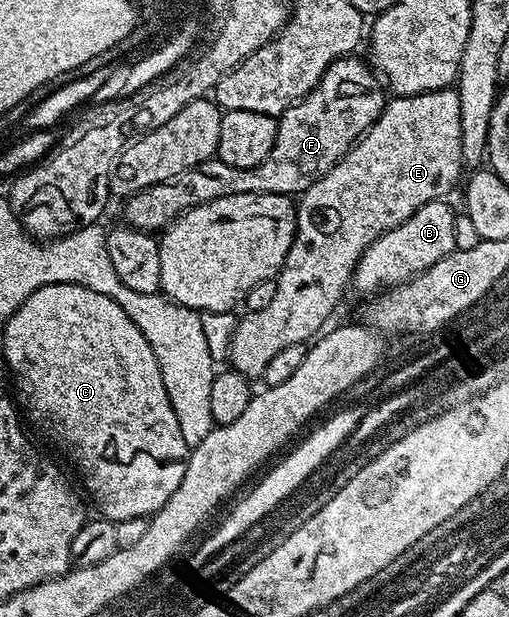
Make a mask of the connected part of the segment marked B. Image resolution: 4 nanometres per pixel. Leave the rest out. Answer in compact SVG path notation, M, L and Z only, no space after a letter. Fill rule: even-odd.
M447 200L427 201L410 219L406 219L398 227L386 231L362 255L356 264L356 271L352 275L351 284L356 285L364 295L376 295L385 289L392 289L395 285L402 285L411 277L417 277L426 271L438 259L450 255L457 248L456 217L448 206Z

